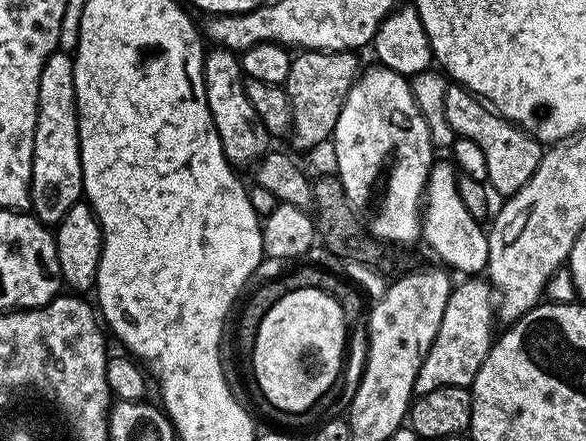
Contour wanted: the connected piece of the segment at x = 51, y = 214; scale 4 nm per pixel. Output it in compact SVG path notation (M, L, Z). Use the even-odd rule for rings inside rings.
M55 52L39 76L39 104L33 149L31 210L40 222L59 224L76 202L82 201L81 141L77 131L77 97L73 54Z

